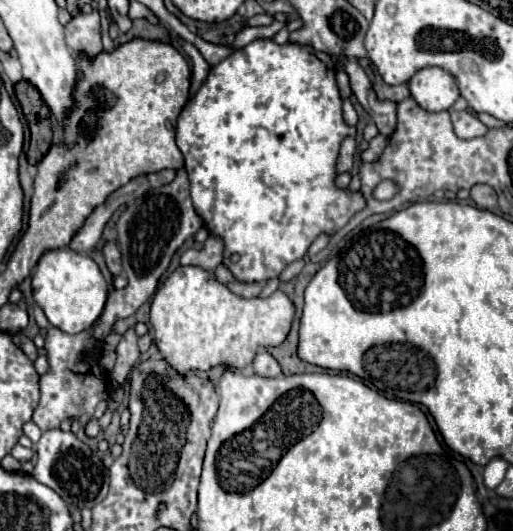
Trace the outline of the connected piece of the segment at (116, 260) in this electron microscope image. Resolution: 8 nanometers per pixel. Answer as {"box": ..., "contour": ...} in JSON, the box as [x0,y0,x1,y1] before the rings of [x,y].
{"box":[103,241,121,275],"contour":[[[107,241],[107,243],[103,245],[103,257],[105,257],[107,267],[109,267],[111,273],[115,273],[115,275],[121,273],[121,253],[119,253],[117,243]]]}

